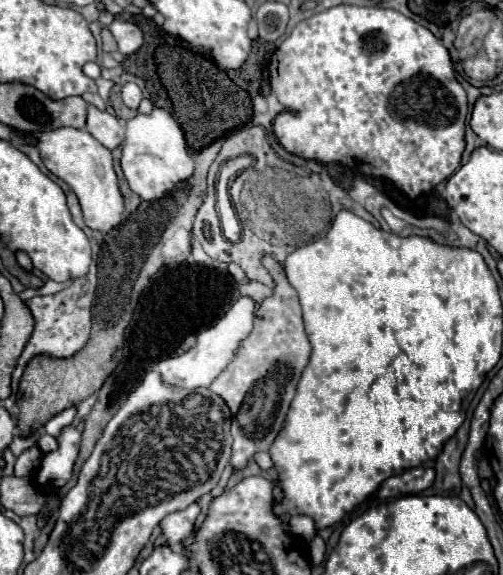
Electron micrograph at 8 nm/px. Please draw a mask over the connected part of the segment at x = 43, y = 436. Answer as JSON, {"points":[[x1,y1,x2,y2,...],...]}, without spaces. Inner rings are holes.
{"points":[[41,432,35,444,37,444,37,446,39,446,39,450,41,450,41,452,45,452,45,454,47,454,47,452,53,452,53,450,57,448,57,440,55,440,53,436,49,436,47,432]]}

